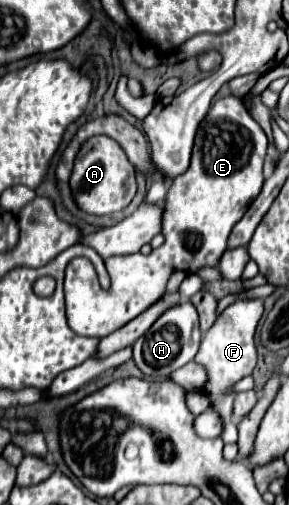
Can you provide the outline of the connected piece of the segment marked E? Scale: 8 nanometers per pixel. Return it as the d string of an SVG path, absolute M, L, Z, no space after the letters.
M238 97L218 99L198 127L188 171L178 175L168 191L162 221L164 245L152 249L148 255L109 257L105 262L112 279L108 293L100 289L97 273L87 258L76 257L68 263L64 295L66 317L72 331L84 337L106 337L158 301L174 269L194 273L204 265L216 265L226 251L226 239L232 227L262 189L266 149L268 137L248 115L242 101Z

